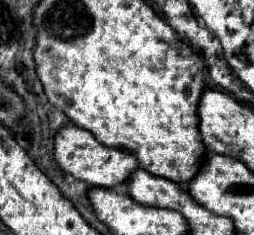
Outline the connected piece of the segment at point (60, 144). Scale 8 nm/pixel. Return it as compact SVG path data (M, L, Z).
M67 124L55 134L53 158L63 172L73 174L77 180L83 180L91 186L103 186L103 188L111 188L111 186L125 182L129 178L129 174L137 168L137 160L133 160L133 154L99 144L91 132L79 128L75 124Z

